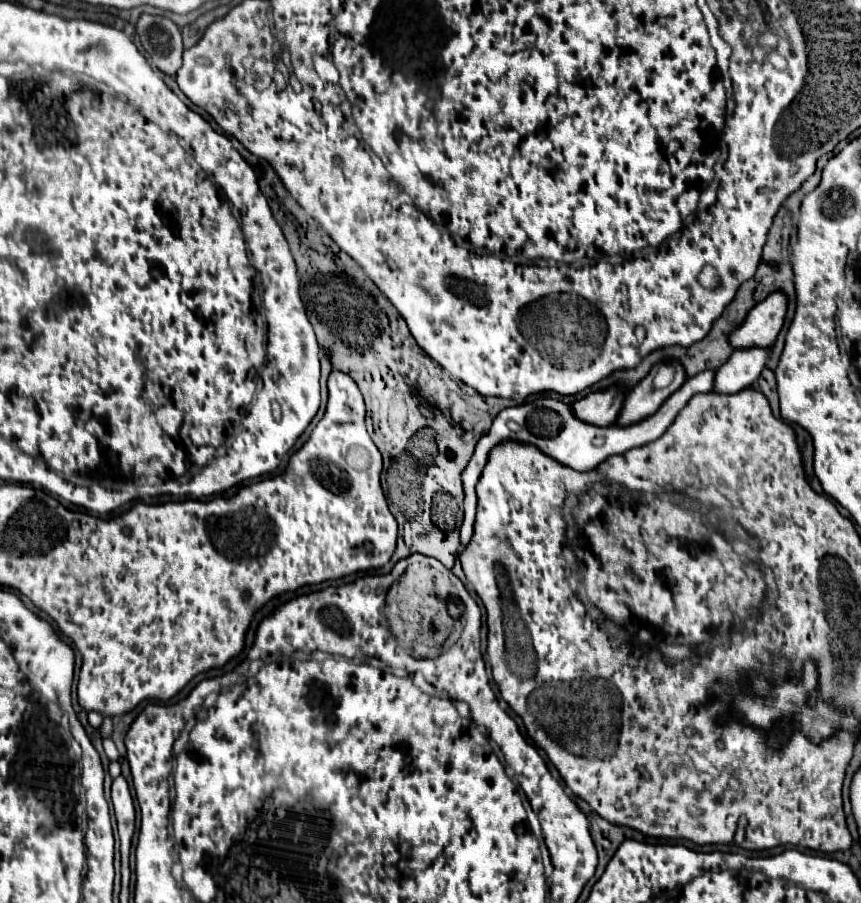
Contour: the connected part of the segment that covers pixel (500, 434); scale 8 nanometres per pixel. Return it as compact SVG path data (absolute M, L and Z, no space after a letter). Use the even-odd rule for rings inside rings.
M706 369L702 373L698 373L696 377L690 377L684 381L684 385L672 395L668 397L662 407L638 421L638 423L632 423L628 427L622 427L622 425L608 425L608 427L596 427L596 425L590 425L590 423L584 423L580 421L576 415L574 415L574 409L572 405L560 401L560 399L552 399L552 397L538 397L534 401L528 401L524 405L516 405L516 407L508 407L504 411L500 411L490 427L490 431L478 441L476 445L476 451L470 459L470 463L466 465L466 469L462 471L462 487L464 487L464 521L462 521L462 527L460 527L460 533L462 533L462 545L466 545L472 537L472 527L474 527L474 515L476 515L476 483L480 479L480 473L486 465L486 459L488 459L488 451L494 447L494 443L500 443L504 439L514 439L514 441L522 441L522 443L532 443L536 445L540 451L544 451L546 455L554 457L556 461L560 463L568 463L572 469L576 471L588 471L588 469L594 469L598 463L602 463L604 459L608 459L610 455L620 455L628 449L634 449L634 447L642 447L654 439L658 439L666 427L676 419L676 415L680 413L680 409L696 395L696 393L706 393L706 391L712 391L714 387L714 371L712 369ZM558 405L564 405L562 411L554 411ZM508 421L516 421L522 429L520 431L510 431L508 429Z

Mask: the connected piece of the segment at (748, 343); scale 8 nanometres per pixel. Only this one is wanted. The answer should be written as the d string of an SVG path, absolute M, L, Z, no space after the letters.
M782 291L770 293L758 303L738 327L738 333L730 337L734 349L740 347L770 347L774 345L788 309L788 297Z

